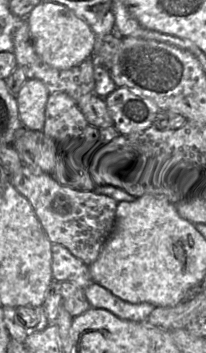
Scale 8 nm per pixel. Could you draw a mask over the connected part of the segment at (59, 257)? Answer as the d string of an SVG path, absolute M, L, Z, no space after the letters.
M58 243L52 245L52 274L54 282L70 281L82 289L93 283L89 265Z

